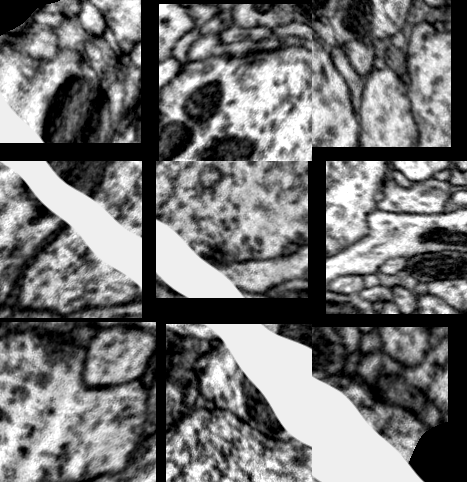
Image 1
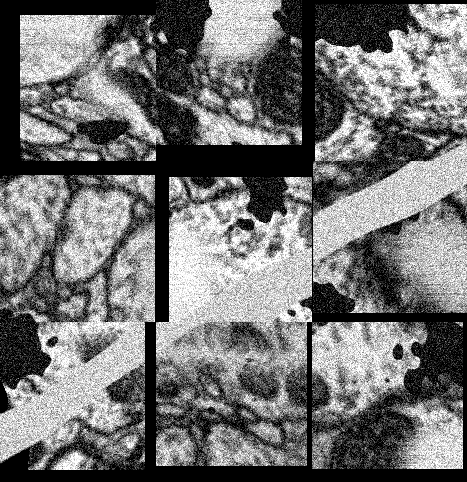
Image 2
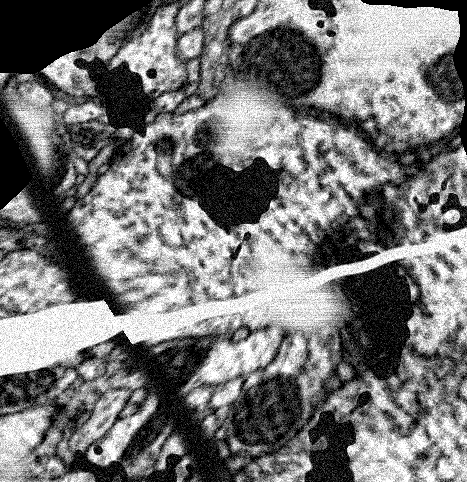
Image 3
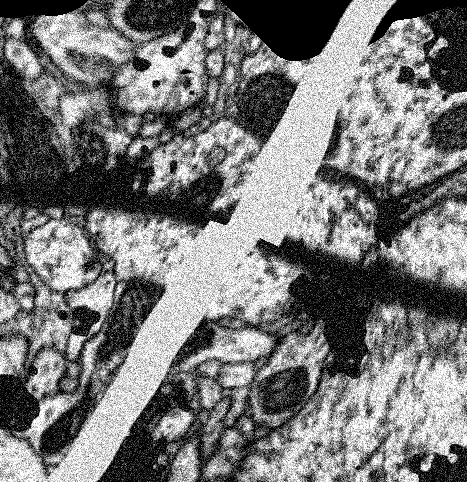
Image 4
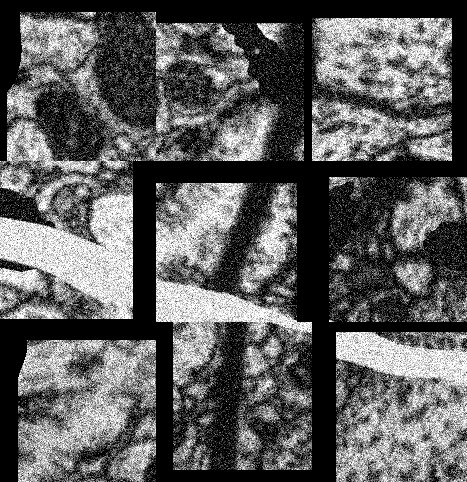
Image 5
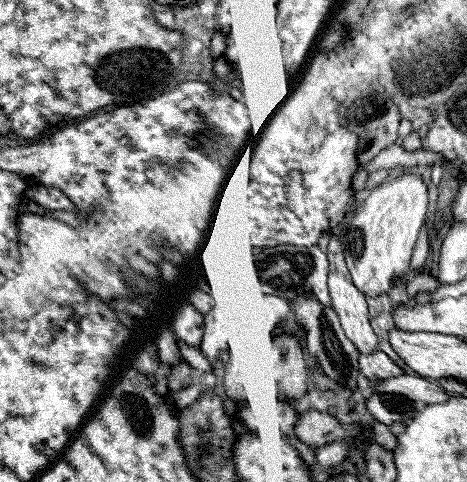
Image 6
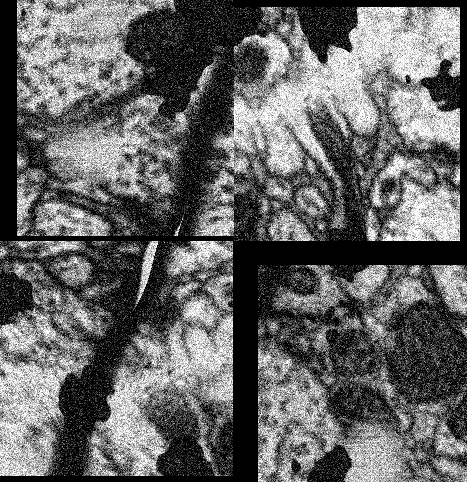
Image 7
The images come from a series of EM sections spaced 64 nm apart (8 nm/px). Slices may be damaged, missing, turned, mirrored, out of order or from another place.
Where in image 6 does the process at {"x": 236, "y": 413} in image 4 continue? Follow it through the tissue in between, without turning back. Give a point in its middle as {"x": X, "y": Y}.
{"x": 168, "y": 352}

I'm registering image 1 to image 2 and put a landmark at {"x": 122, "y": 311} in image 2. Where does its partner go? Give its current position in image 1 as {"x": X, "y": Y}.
{"x": 319, "y": 68}

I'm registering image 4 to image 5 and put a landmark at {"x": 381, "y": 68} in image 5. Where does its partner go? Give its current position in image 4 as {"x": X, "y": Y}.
{"x": 380, "y": 142}

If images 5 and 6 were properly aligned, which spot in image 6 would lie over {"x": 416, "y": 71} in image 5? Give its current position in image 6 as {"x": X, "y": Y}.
{"x": 10, "y": 90}

